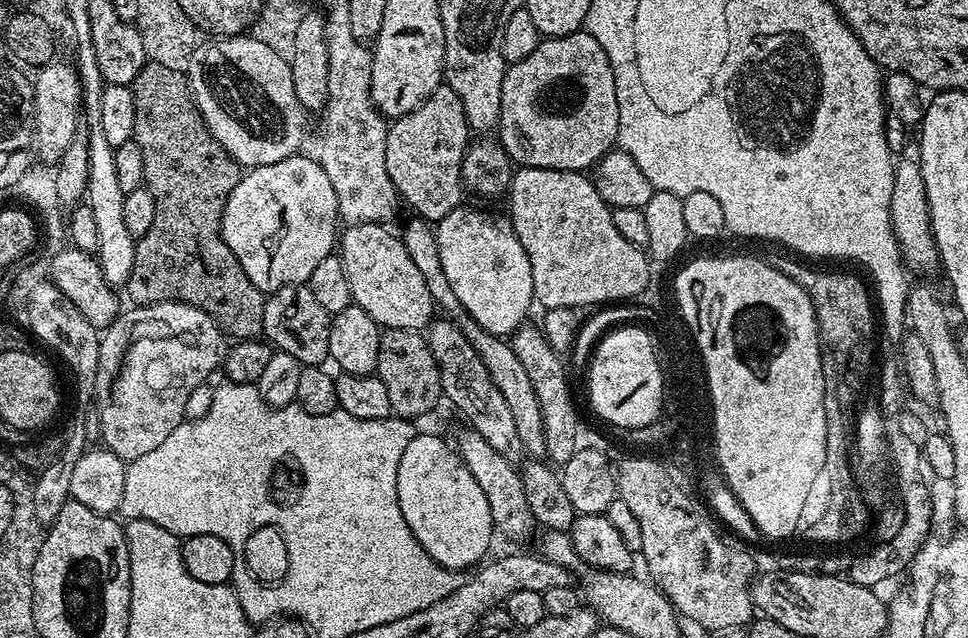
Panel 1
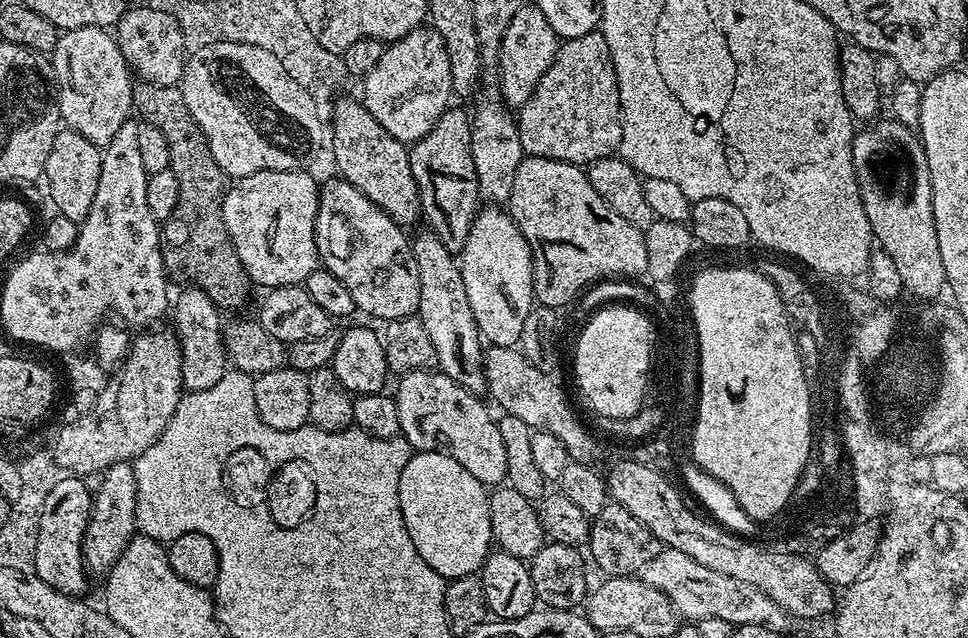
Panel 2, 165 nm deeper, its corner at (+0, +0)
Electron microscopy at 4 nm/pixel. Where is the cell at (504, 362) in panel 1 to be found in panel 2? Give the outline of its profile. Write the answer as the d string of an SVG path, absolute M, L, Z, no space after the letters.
M344 96L337 99L333 106L332 119L330 121L330 148L332 144L332 160L336 163L339 179L350 182L374 206L381 210L401 226L409 226L422 216L420 206L420 191L414 182L414 174L410 174L410 158L408 148L394 134L387 132L366 110L366 106L359 99L351 100Z

